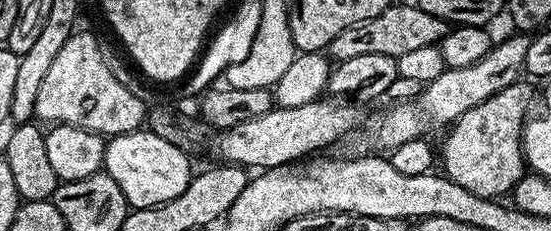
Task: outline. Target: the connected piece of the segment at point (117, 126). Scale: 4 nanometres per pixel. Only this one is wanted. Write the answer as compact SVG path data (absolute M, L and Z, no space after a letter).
M75 32L71 34L69 40L56 52L56 60L52 60L52 65L48 68L48 73L44 75L44 81L40 83L40 93L36 95L35 115L46 124L65 124L68 126L79 126L85 130L93 130L94 133L103 136L113 136L116 134L127 134L139 129L145 123L147 114L147 103L142 103L116 75L110 71L110 66L106 63L106 58L102 55L102 50L98 47L98 42L90 34Z

